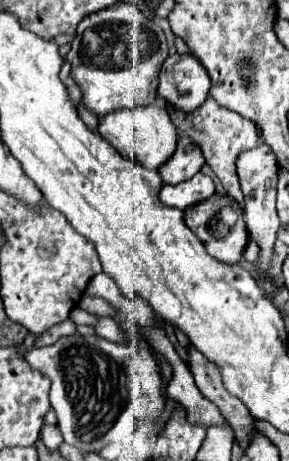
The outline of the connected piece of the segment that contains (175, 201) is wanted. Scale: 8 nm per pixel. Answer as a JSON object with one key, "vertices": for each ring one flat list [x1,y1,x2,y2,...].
{"vertices":[[197,173,189,181,183,181,177,185,163,185,159,199,161,199,161,203,165,203,169,207,187,209,199,201,209,199,213,193,215,193,213,179,203,173]]}

